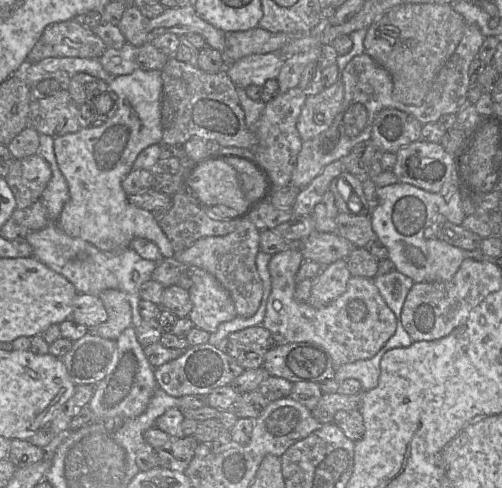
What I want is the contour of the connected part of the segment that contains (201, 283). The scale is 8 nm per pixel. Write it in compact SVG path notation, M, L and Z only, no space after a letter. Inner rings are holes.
M189 268L193 285L189 289L192 310L188 317L194 326L215 333L221 323L236 318L236 308L229 292L209 272Z

